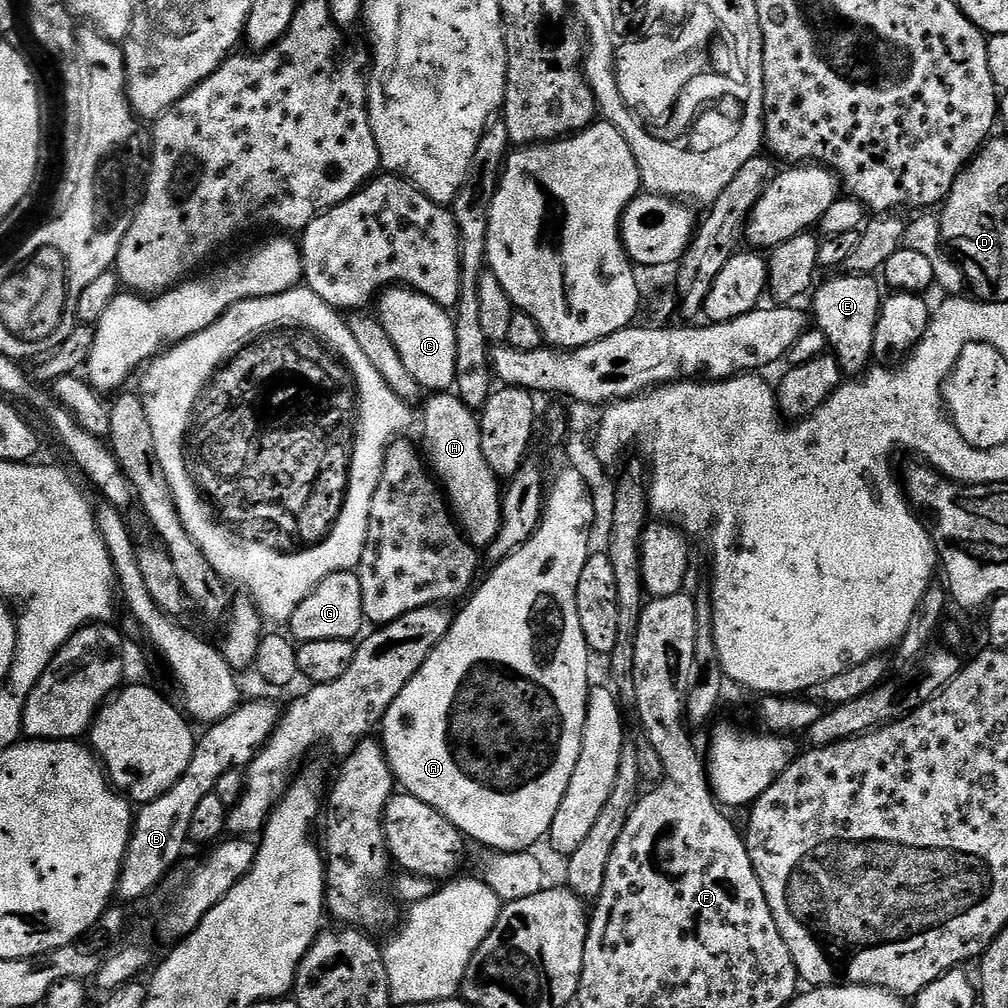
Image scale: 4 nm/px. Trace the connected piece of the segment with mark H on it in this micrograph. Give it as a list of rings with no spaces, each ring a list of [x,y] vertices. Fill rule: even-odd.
[[[451,391],[437,392],[427,397],[424,404],[424,444],[422,455],[430,469],[431,475],[438,481],[452,513],[452,518],[469,544],[477,550],[487,549],[496,539],[502,518],[502,481],[486,466],[486,458],[482,458],[482,438],[480,437],[480,421],[477,413],[467,408],[460,397]]]

